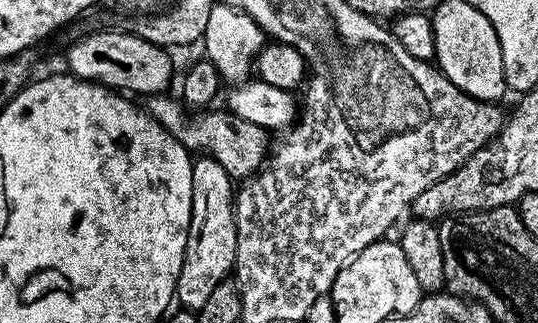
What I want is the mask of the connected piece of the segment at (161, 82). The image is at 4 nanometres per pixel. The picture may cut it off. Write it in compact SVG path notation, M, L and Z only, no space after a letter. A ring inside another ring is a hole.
M96 31L93 35L84 35L68 51L67 70L78 79L88 79L92 83L101 83L103 87L110 87L120 93L137 91L141 97L164 93L169 90L168 82L172 79L172 59L165 48L154 45L150 41L140 38L135 33L127 35L124 31Z

